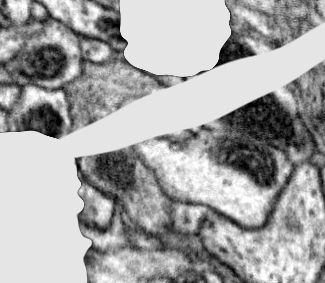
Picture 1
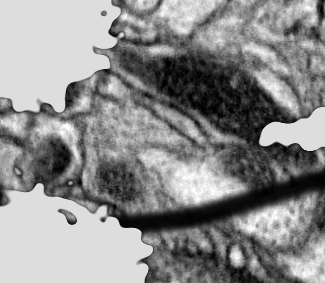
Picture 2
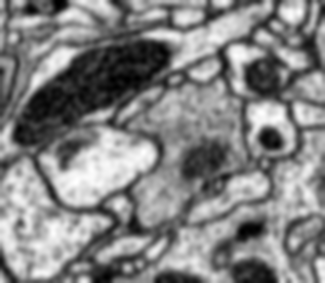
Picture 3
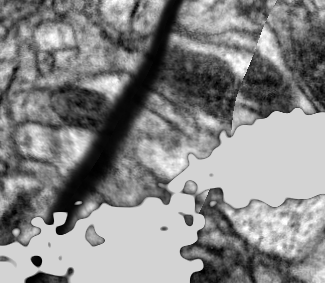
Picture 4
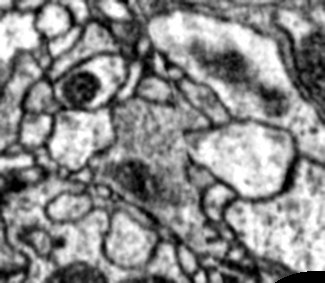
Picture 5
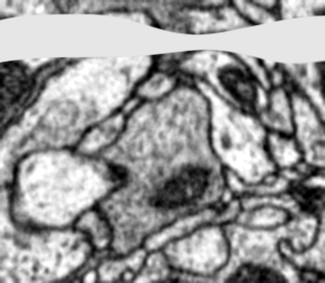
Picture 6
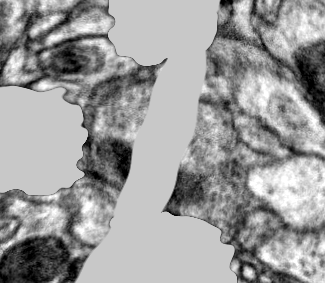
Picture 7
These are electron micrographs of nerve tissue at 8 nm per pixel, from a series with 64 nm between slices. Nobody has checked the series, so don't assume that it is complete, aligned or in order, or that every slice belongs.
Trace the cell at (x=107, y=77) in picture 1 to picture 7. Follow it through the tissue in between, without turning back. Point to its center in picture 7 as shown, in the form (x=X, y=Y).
(x=188, y=159)

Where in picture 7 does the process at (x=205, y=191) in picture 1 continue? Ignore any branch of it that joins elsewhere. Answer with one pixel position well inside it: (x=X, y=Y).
(x=304, y=189)

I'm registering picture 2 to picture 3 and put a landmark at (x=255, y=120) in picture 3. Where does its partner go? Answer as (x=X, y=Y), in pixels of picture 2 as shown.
(x=72, y=137)

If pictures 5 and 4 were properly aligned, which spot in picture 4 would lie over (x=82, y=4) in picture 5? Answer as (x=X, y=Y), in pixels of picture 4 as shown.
(x=94, y=19)

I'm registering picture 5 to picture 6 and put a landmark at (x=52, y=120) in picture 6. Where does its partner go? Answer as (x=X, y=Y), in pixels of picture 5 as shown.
(x=268, y=97)

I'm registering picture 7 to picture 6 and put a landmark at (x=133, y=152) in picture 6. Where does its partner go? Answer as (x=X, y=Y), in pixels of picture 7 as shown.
(x=215, y=147)

